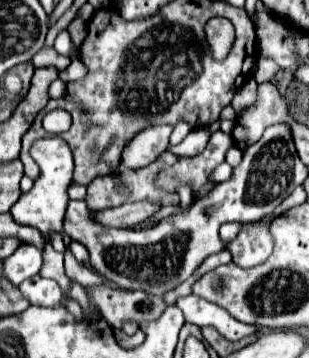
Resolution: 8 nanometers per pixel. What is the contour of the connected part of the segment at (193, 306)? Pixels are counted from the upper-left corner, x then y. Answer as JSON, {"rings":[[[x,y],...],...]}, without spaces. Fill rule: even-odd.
{"rings":[[[194,294],[180,296],[176,300],[176,306],[184,312],[186,322],[196,324],[200,328],[202,326],[212,326],[212,328],[216,328],[220,332],[220,336],[224,336],[230,342],[236,342],[236,340],[240,340],[244,336],[250,336],[250,334],[254,334],[258,330],[256,326],[234,320],[218,304],[212,304],[212,302],[200,298],[200,296],[194,296]]]}

